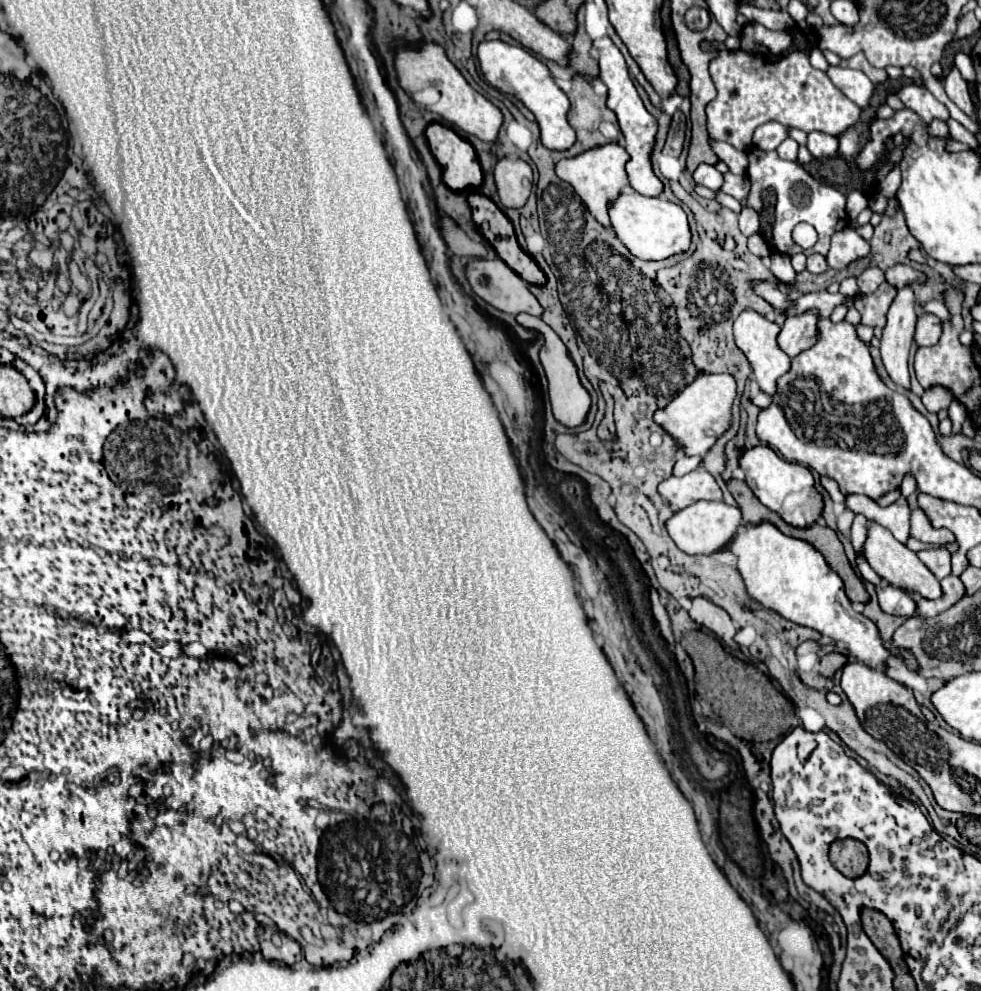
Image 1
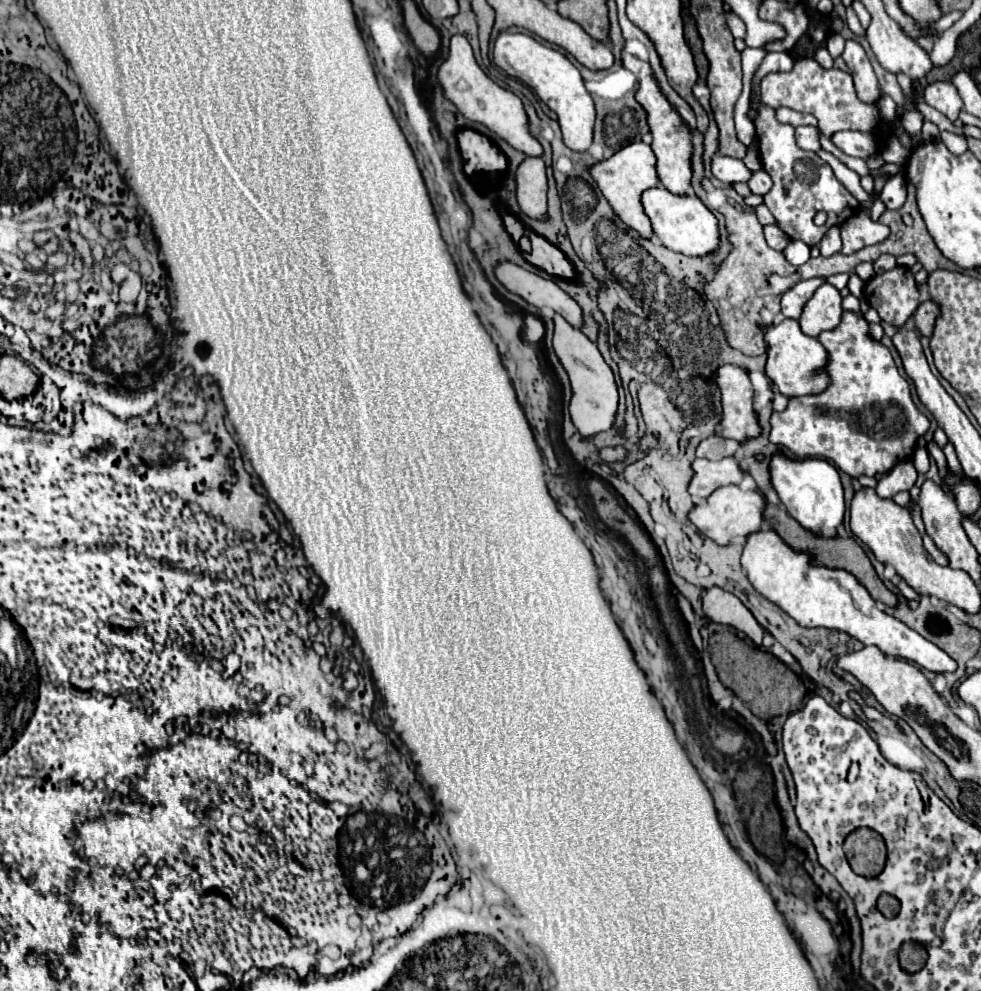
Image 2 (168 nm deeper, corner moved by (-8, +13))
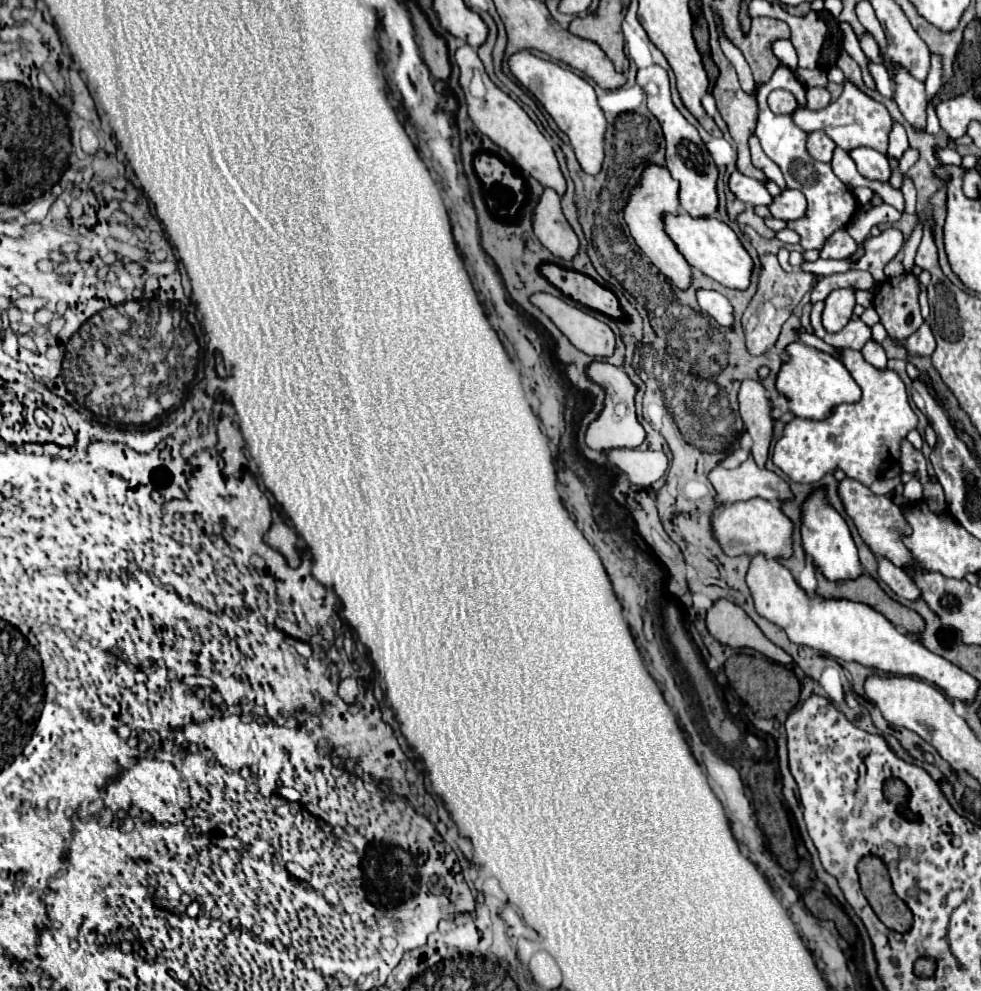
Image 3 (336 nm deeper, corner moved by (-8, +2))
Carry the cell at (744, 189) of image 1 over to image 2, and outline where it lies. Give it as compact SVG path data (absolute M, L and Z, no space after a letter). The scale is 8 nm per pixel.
M764 170L752 172L752 176L750 176L750 180L746 184L750 186L752 194L760 194L760 196L764 196L772 188L772 180L770 180L770 176Z

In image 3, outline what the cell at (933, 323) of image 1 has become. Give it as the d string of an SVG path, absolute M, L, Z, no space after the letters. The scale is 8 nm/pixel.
M922 323L920 329L908 337L906 341L906 349L908 349L908 355L932 355L934 349L936 349L936 341L934 341L934 335L928 327L928 323Z

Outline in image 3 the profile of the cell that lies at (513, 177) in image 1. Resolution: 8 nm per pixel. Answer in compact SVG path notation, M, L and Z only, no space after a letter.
M544 189L540 203L536 205L534 231L552 255L564 261L572 261L578 255L580 241L562 213L560 197L552 189Z

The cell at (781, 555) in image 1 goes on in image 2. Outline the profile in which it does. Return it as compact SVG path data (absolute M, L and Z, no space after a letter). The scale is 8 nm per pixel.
M758 530L748 536L742 568L748 572L752 586L770 602L778 604L800 626L834 628L860 640L864 646L878 646L886 656L904 658L930 672L952 672L956 662L936 644L922 638L904 622L882 612L866 588L846 570L816 566L810 552L794 550L774 530Z

